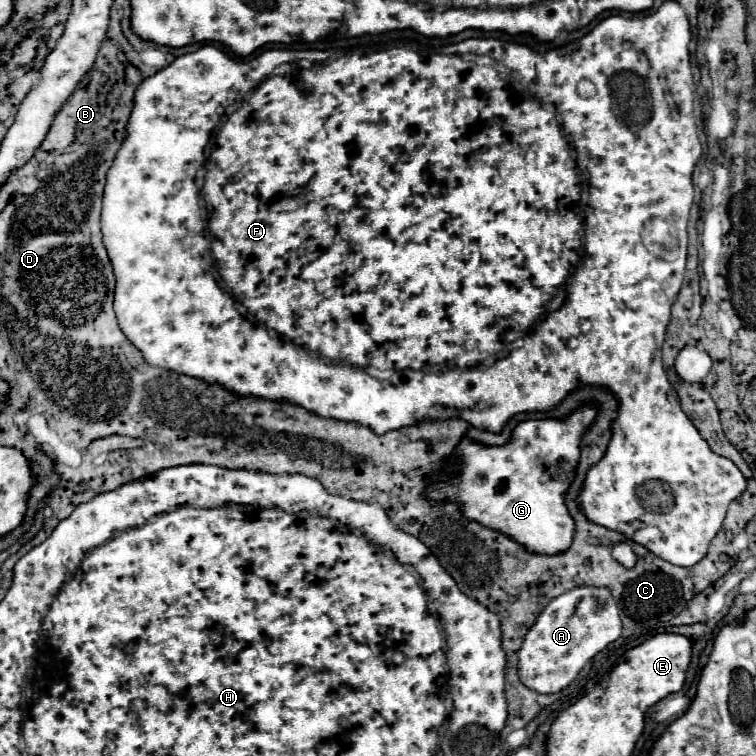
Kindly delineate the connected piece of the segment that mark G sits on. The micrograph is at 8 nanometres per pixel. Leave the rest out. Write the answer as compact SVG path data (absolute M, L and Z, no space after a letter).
M583 406L567 420L545 418L521 422L505 446L485 448L463 438L455 448L459 462L447 468L449 472L459 468L461 474L445 482L429 482L425 492L433 500L457 502L467 518L511 536L531 552L565 552L575 532L573 518L565 506L565 490L573 482L579 462L579 442L583 432L591 426L595 412L595 406Z

